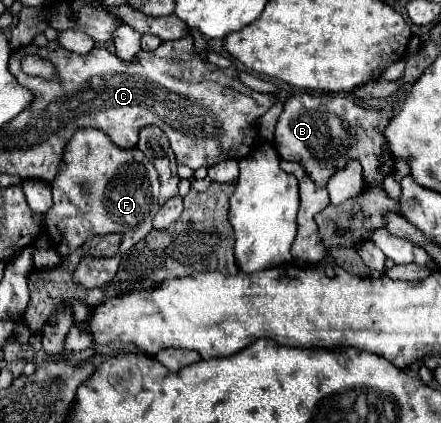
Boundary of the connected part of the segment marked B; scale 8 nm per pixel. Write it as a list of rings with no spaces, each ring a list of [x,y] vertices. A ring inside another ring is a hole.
[[[294,94],[286,100],[284,110],[278,118],[276,124],[276,150],[284,160],[294,160],[302,164],[306,174],[316,182],[316,186],[326,186],[330,176],[336,170],[342,170],[350,160],[358,160],[362,166],[362,178],[366,188],[382,188],[384,178],[392,174],[394,170],[394,158],[388,148],[384,128],[392,120],[394,112],[392,110],[366,110],[358,106],[354,100],[344,98],[344,96],[310,96],[310,94]]]

